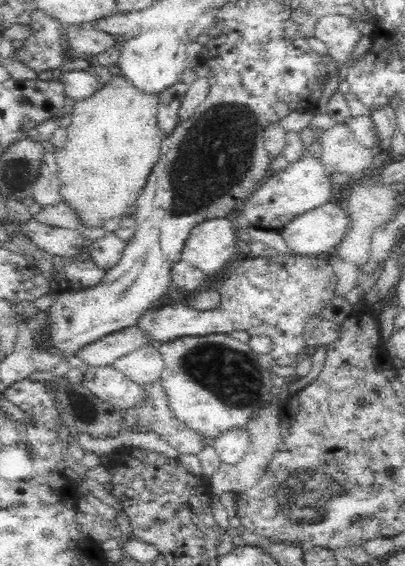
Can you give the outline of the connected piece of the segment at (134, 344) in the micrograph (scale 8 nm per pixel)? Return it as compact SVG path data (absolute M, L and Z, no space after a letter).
M136 325L123 328L121 331L109 333L99 338L94 344L88 344L80 348L73 355L73 362L81 366L110 366L119 358L148 345L146 332Z

